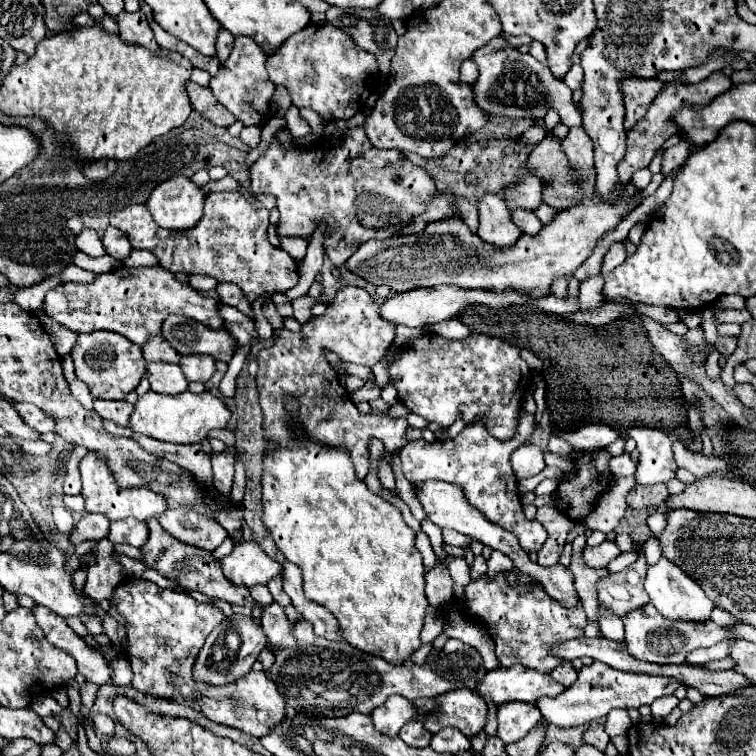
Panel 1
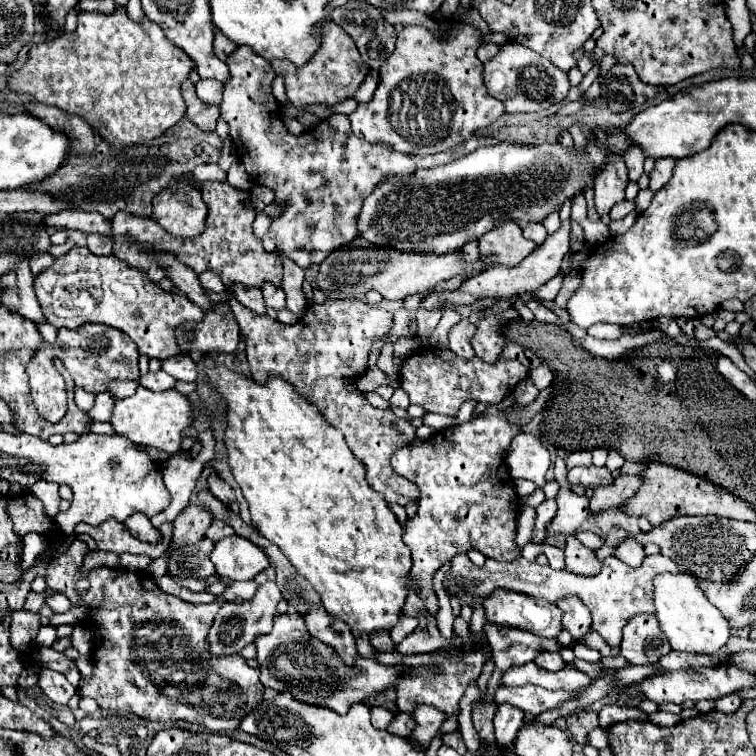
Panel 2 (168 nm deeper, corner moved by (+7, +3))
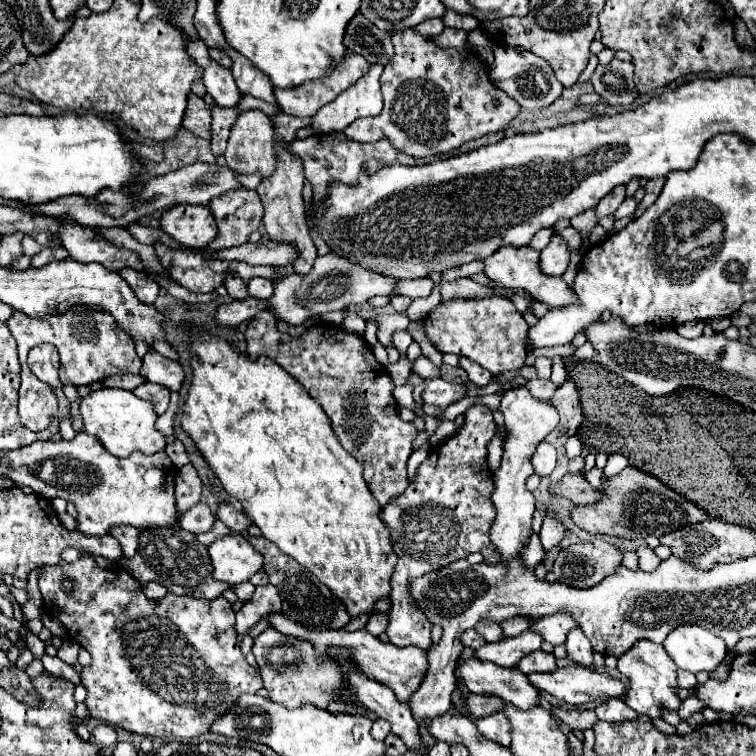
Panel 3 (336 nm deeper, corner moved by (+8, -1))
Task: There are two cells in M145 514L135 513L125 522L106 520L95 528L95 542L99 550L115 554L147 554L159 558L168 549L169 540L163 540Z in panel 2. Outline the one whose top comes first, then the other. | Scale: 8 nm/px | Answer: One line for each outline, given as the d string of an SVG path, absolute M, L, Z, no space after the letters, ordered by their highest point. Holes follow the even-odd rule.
M135 513L122 523L125 524L129 533L132 534L134 538L141 540L141 542L159 544L163 541L162 534L149 520L150 518L147 518L145 514Z
M109 519L95 528L95 542L99 550L106 552L118 555L126 552L143 556L147 554L152 559L156 559L165 554L169 540L163 540L159 544L141 542L129 533L125 524Z

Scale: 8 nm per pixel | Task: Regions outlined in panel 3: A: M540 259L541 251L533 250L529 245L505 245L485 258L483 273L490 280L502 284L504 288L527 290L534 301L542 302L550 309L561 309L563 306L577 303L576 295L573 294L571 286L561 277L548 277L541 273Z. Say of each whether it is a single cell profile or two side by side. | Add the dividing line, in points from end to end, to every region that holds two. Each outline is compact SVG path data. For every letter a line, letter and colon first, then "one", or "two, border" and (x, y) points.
A: one

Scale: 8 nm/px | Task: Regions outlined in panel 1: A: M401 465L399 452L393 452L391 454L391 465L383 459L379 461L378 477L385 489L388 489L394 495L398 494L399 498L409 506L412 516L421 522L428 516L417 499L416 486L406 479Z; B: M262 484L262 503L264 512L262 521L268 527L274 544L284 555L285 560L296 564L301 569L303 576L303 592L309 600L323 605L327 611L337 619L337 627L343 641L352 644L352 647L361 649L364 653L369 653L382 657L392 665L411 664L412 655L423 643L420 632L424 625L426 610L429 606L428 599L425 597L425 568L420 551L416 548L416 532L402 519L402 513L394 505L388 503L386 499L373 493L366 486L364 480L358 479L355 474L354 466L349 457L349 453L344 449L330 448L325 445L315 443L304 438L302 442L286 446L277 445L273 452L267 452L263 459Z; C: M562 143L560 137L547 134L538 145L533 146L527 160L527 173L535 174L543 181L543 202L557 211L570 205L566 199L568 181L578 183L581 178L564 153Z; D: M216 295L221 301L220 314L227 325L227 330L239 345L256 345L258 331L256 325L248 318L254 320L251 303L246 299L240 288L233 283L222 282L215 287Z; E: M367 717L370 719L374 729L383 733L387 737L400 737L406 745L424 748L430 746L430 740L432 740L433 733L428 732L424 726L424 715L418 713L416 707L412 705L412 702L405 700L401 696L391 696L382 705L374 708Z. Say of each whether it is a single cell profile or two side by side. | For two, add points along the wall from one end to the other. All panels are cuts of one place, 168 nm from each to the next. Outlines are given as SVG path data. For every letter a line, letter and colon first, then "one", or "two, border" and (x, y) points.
A: two, border (391, 465), (390, 468), (393, 473), (397, 493)
B: one
C: one
D: two, border (221, 304), (227, 303), (237, 307), (249, 317)
E: two, border (423, 719), (408, 720), (399, 729), (399, 736)

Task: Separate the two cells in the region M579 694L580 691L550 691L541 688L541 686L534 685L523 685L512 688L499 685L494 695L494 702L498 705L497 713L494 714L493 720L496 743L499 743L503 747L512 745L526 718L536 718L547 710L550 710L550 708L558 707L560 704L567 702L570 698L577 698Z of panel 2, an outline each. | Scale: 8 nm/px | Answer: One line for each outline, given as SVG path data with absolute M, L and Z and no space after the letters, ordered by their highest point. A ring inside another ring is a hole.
M499 685L495 690L495 701L497 705L505 703L517 707L527 718L536 718L542 713L555 708L570 700L577 698L580 691L550 691L541 686L523 685L509 687Z
M505 703L499 704L493 720L496 743L503 747L512 745L526 718L517 707Z

